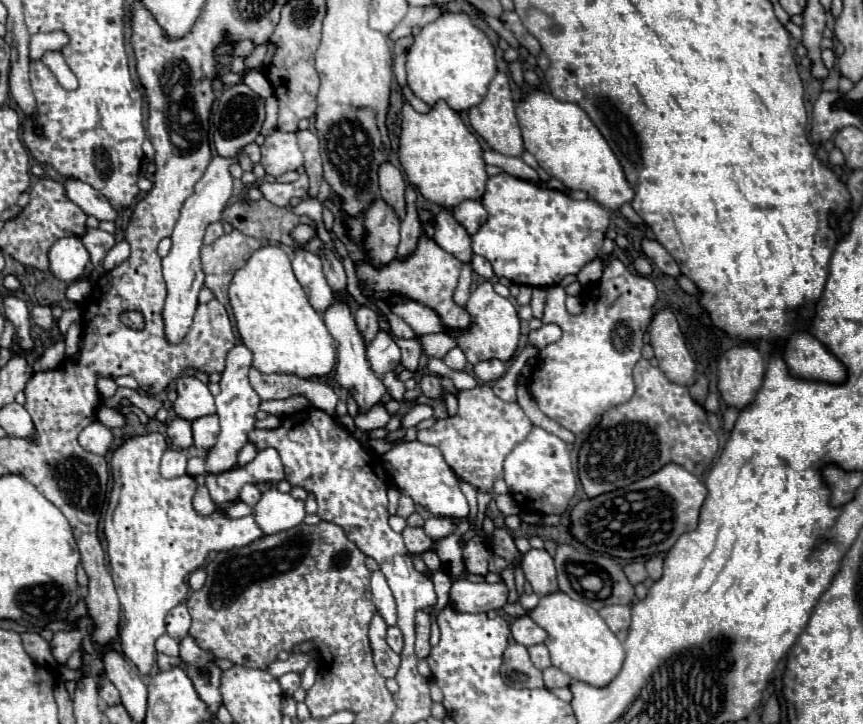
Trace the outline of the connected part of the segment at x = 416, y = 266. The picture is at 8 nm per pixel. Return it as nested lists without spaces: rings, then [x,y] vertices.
[[[421,234],[415,254],[411,258],[407,258],[407,260],[403,260],[403,262],[393,260],[383,270],[375,270],[367,262],[359,264],[359,268],[357,268],[359,280],[363,280],[375,292],[375,296],[389,298],[391,294],[403,294],[403,296],[407,296],[411,300],[417,300],[421,304],[431,306],[439,314],[439,318],[443,320],[445,328],[467,328],[469,326],[467,310],[459,308],[453,302],[453,292],[457,288],[459,272],[461,272],[461,262],[453,254],[445,252],[443,248],[439,248],[425,234]]]

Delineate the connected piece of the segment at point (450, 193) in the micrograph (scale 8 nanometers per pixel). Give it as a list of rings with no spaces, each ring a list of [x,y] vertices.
[[[439,100],[427,114],[415,112],[411,104],[405,102],[399,140],[399,162],[409,184],[419,190],[425,200],[449,210],[463,200],[481,200],[487,182],[481,146],[475,134],[463,124],[461,116],[443,100]]]

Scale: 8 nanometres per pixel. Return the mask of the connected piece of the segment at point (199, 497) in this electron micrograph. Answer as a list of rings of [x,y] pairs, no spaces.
[[[195,476],[195,482],[199,484],[199,490],[197,490],[197,494],[195,494],[195,500],[193,500],[193,506],[195,506],[195,510],[197,510],[199,514],[209,514],[209,512],[213,512],[217,506],[211,502],[211,498],[209,498],[209,494],[207,494],[207,490],[205,490],[203,476]]]

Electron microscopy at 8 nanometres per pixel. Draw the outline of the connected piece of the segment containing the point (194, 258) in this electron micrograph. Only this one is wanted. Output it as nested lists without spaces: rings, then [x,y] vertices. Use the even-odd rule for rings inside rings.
[[[213,156],[205,174],[195,184],[195,192],[185,200],[179,222],[171,234],[173,246],[171,246],[171,252],[163,258],[163,278],[167,282],[167,300],[165,300],[165,308],[163,308],[163,320],[165,320],[165,334],[171,344],[181,342],[193,322],[193,314],[199,304],[197,296],[199,296],[199,290],[203,288],[203,280],[205,280],[199,250],[203,246],[203,236],[205,236],[207,226],[221,220],[221,214],[233,194],[233,176],[229,172],[229,166],[235,162],[239,162],[237,156],[231,156],[231,158]]]

